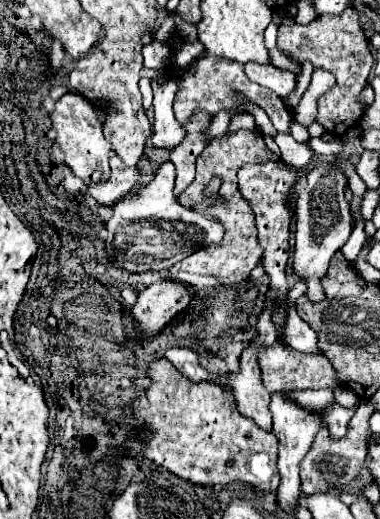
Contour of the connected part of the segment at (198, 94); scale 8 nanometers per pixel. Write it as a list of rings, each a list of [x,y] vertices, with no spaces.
[[[205,53],[187,68],[177,68],[175,64],[167,64],[165,72],[167,72],[167,76],[179,80],[179,90],[175,94],[173,112],[175,112],[177,122],[181,122],[183,126],[193,118],[195,112],[207,112],[213,118],[213,116],[217,116],[217,112],[221,108],[235,108],[235,112],[251,114],[235,98],[235,92],[241,92],[251,104],[255,104],[255,106],[259,106],[259,108],[263,108],[267,112],[267,116],[269,116],[269,120],[271,120],[271,124],[275,126],[277,132],[289,132],[289,122],[293,120],[293,116],[285,108],[283,100],[279,100],[279,96],[275,96],[275,92],[271,92],[271,90],[267,90],[267,88],[263,88],[259,84],[253,84],[245,76],[243,66],[235,64],[233,60],[223,60],[223,58],[217,58],[217,56]]]

